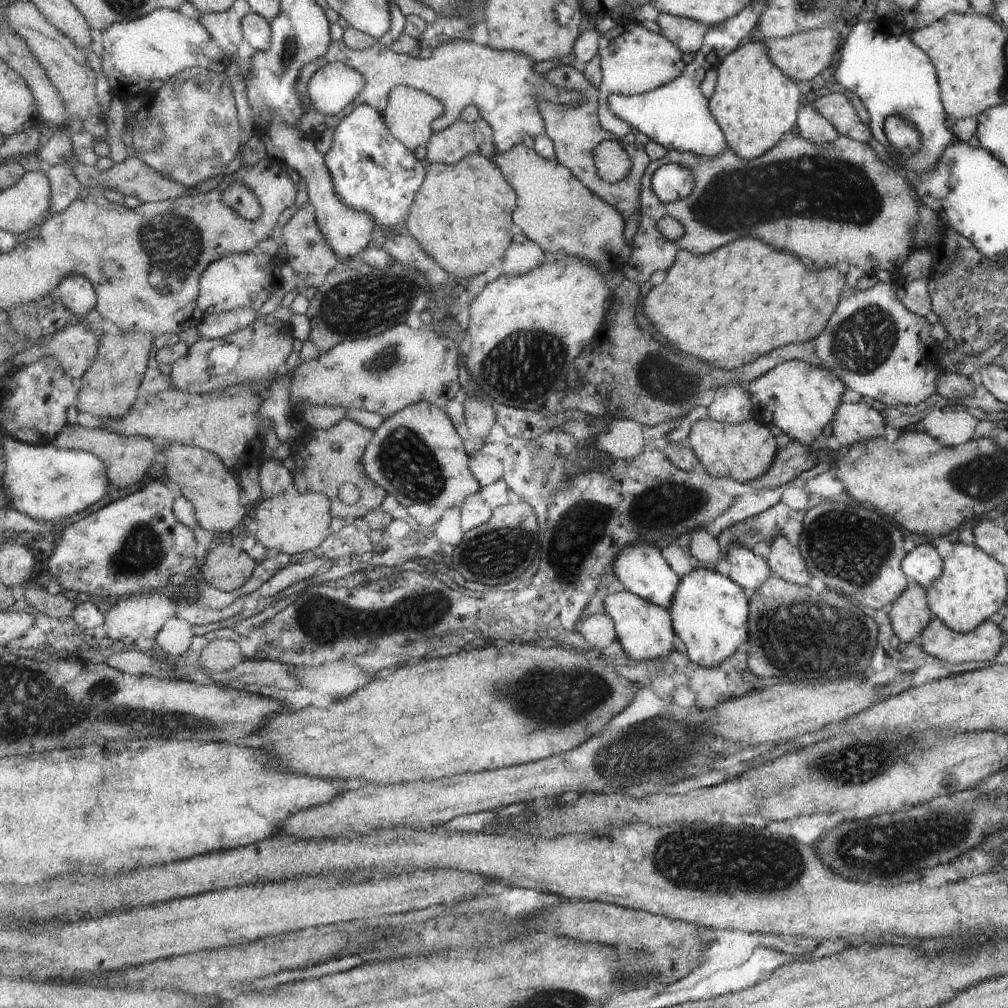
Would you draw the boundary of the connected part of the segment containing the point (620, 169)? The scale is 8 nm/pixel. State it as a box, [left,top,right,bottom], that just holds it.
[593,141,633,184]

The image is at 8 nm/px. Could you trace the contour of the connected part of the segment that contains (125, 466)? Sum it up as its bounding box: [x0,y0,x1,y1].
[52,425,165,489]

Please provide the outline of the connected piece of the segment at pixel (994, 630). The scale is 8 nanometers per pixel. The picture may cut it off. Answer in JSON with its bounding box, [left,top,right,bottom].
[921,618,1003,664]

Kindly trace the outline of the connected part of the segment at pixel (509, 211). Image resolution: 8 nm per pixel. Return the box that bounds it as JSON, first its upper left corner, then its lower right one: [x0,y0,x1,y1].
[405,153,518,280]

